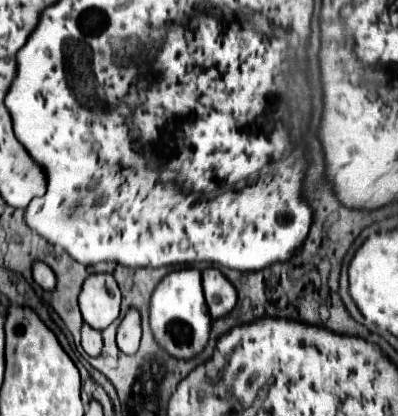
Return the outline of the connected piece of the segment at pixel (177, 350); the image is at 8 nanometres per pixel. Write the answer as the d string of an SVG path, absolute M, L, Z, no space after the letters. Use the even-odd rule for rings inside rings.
M180 269L168 273L154 289L150 303L150 325L158 343L176 359L190 359L204 349L210 333L210 315L202 293L202 275L198 269Z

